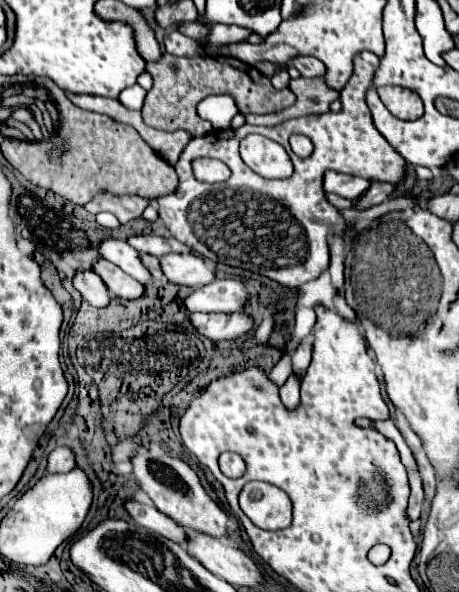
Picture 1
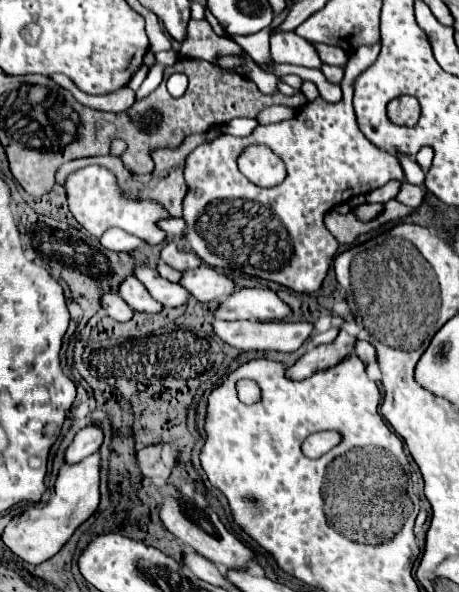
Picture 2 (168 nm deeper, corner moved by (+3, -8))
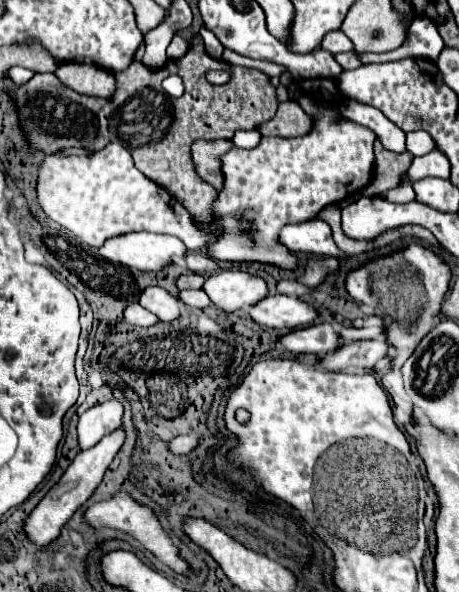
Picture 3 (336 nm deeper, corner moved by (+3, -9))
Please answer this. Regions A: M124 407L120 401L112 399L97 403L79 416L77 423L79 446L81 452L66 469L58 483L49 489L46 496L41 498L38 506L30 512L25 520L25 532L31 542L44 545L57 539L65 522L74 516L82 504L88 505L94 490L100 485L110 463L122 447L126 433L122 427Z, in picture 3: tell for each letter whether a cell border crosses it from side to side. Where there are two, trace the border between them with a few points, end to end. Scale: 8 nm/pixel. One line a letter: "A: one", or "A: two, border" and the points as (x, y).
A: two, border (121, 426), (114, 428), (91, 446), (81, 450)

